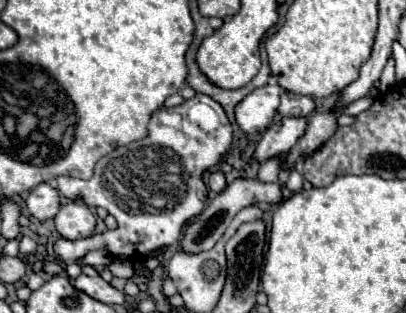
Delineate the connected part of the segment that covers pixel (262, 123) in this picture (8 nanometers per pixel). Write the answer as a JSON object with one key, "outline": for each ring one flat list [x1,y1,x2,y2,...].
{"outline":[[278,84,256,88,236,106,236,122,246,134,264,132,272,124,278,104,280,104]]}

